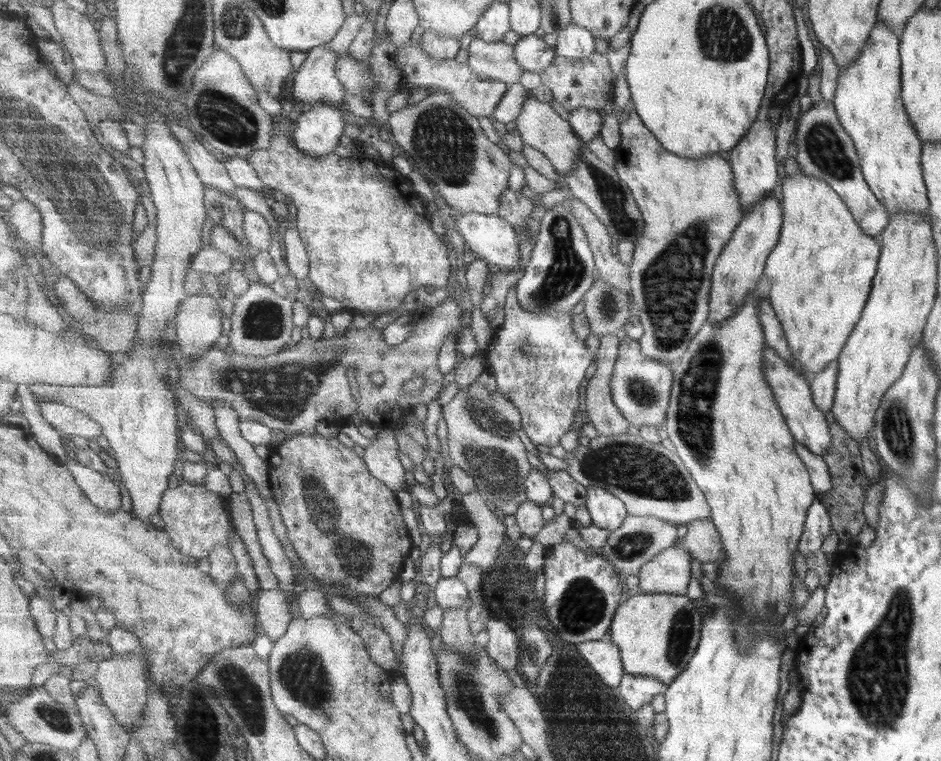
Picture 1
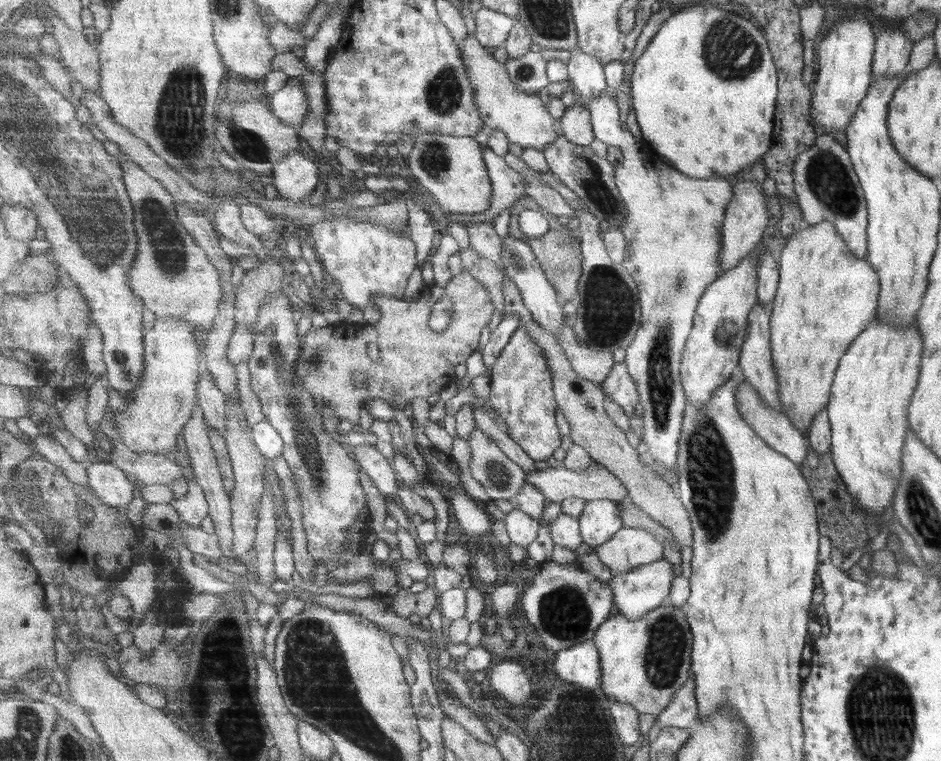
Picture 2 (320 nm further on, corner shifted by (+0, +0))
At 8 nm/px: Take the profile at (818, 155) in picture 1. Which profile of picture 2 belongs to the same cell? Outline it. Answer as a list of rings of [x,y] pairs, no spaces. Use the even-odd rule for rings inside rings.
[[[817,133],[814,143],[800,152],[792,164],[792,185],[796,194],[795,204],[802,219],[809,225],[825,220],[831,223],[857,259],[866,256],[866,202],[858,178],[853,172],[848,152],[831,134]]]

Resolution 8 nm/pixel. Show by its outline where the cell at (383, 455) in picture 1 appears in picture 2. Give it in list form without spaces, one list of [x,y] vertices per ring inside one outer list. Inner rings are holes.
[[[357,445],[353,448],[352,455],[383,495],[390,494],[395,497],[401,480],[392,463],[376,446]]]

